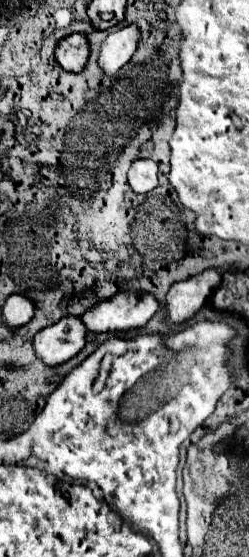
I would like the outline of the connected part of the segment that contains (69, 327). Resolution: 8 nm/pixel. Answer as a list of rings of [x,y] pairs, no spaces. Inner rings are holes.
[[[72,315],[42,329],[34,339],[38,359],[44,359],[46,365],[66,363],[84,349],[86,331],[82,319]]]

